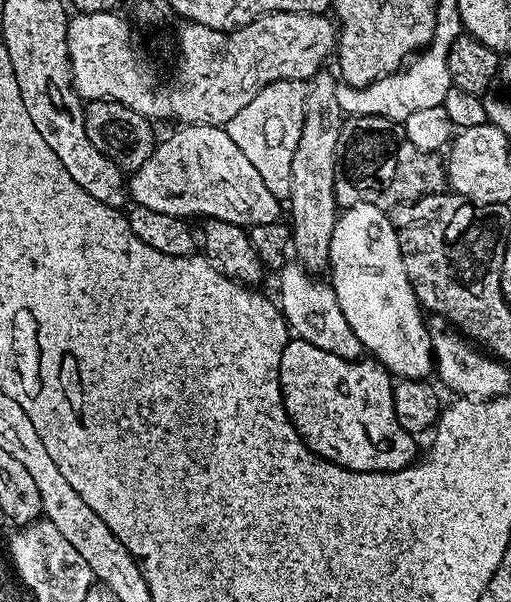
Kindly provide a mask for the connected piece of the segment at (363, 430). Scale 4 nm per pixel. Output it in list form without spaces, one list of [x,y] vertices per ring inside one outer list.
[[[294,338],[289,344],[284,346],[284,354],[280,358],[280,386],[282,387],[282,405],[286,407],[286,412],[290,416],[290,421],[298,431],[303,442],[310,447],[311,452],[316,453],[323,460],[330,460],[333,464],[339,464],[342,468],[358,472],[398,472],[402,468],[408,468],[415,463],[418,452],[418,444],[413,435],[403,430],[400,422],[396,418],[394,409],[394,384],[391,373],[387,372],[377,360],[373,358],[363,358],[361,360],[345,360],[338,358],[336,354],[330,354],[328,350],[320,350],[320,346],[312,346],[312,342]]]

